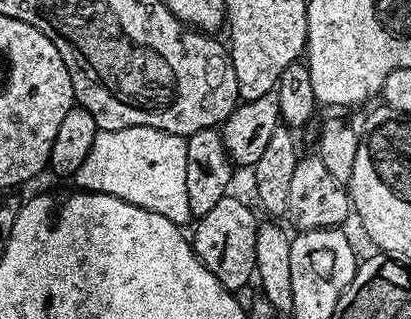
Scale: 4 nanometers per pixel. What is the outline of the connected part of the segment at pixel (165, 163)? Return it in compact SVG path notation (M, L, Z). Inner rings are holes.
M132 127L118 131L98 131L95 145L91 145L91 153L83 165L71 176L72 182L82 191L94 191L111 197L119 197L131 205L139 205L151 213L159 213L167 217L175 226L184 228L185 222L194 218L191 205L187 202L187 145L186 136L172 135L150 127Z

